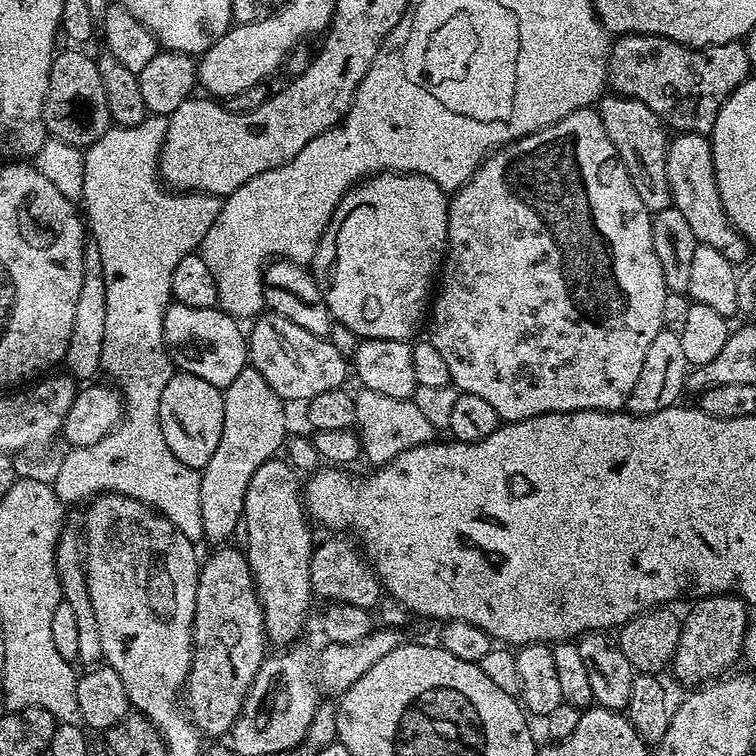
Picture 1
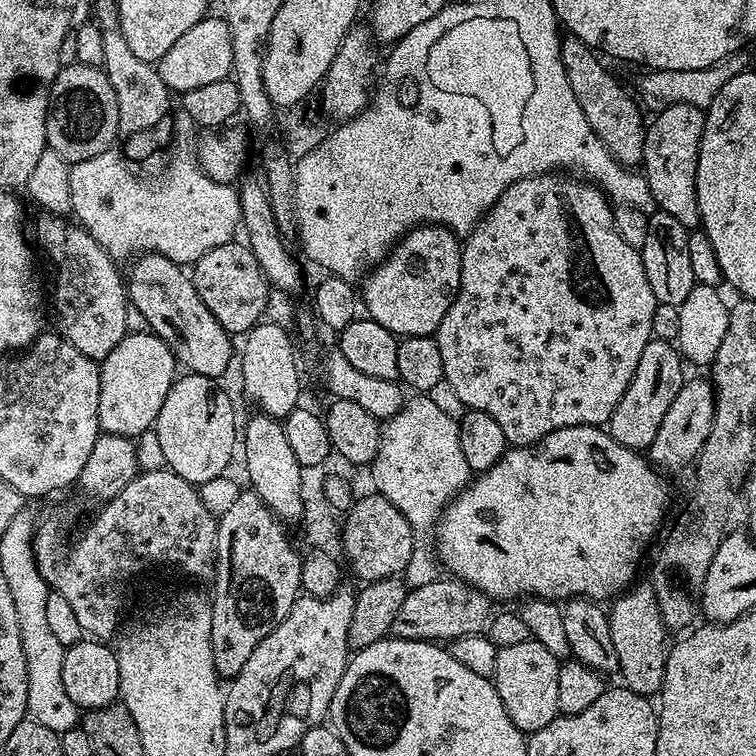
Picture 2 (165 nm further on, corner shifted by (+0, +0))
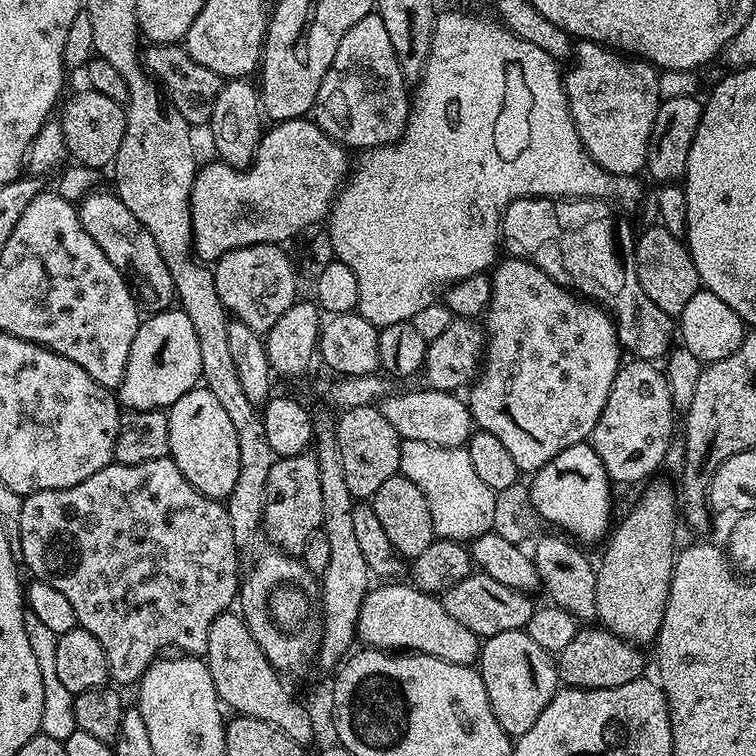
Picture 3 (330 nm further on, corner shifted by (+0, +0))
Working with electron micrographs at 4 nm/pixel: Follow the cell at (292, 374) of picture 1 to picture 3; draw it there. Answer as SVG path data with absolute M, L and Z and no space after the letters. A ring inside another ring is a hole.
M420 386L417 392L389 394L379 401L380 412L394 426L401 441L432 443L434 446L463 448L474 431L472 411L459 395L439 392L427 386Z

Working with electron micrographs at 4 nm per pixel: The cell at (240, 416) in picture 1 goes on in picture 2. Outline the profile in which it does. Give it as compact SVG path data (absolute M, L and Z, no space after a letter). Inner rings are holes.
M261 322L250 329L243 337L244 349L239 349L240 380L244 383L244 392L257 404L259 411L265 416L283 418L289 416L301 403L300 400L300 368L296 365L296 348L288 337L288 332L280 324Z

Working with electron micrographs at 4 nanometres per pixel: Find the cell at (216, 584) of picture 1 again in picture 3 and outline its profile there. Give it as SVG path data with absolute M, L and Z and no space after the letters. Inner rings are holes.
M306 451L297 456L277 458L274 466L270 466L264 499L262 531L268 541L286 553L300 554L303 553L308 539L321 531L323 523L322 481L315 455Z

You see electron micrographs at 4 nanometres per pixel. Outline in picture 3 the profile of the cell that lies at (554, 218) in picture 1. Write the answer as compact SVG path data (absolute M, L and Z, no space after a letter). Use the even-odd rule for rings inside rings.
M515 258L501 259L491 269L490 279L492 293L490 294L488 311L482 320L482 327L486 333L484 358L482 367L471 385L470 391L467 393L469 396L466 396L466 403L469 410L472 411L475 427L479 431L494 434L494 438L499 438L502 441L502 446L506 446L508 453L514 457L514 462L520 467L521 473L535 474L539 468L546 466L552 458L562 454L562 450L566 450L575 444L585 443L591 437L594 426L606 406L606 398L610 398L610 386L614 386L614 378L618 374L620 367L622 367L620 339L616 333L615 322L601 305L589 302L569 290L565 285L554 282L554 278L550 278L550 274L538 270L538 266L534 266L530 262Z

